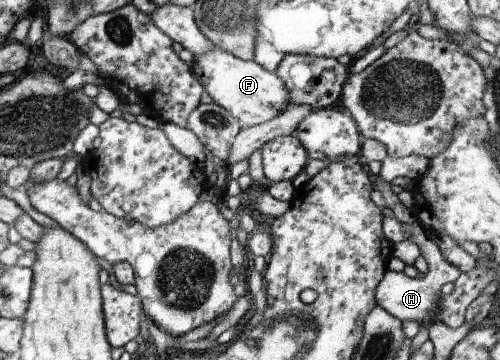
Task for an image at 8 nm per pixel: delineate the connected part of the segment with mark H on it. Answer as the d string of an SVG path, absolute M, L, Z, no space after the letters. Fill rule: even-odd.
M418 221L410 225L409 239L419 247L421 256L427 261L429 268L426 275L424 275L423 279L416 279L406 276L404 272L392 273L391 270L387 269L384 277L376 286L376 301L378 306L387 310L390 315L400 321L414 320L420 325L429 325L432 321L438 319L442 285L454 282L462 271L449 261L446 261L436 241L430 237L429 232Z

